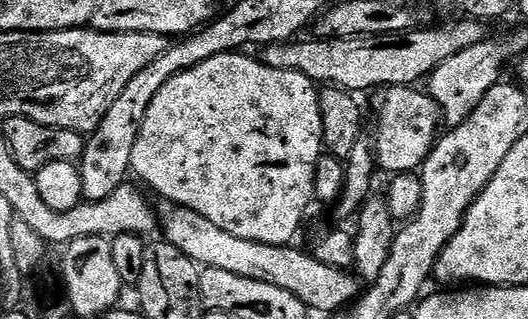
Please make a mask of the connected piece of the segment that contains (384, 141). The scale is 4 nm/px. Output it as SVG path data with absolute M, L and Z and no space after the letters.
M417 86L386 88L380 93L381 117L377 120L375 143L375 160L380 171L382 168L388 174L417 172L439 139L443 128L441 108L428 91L419 89Z

